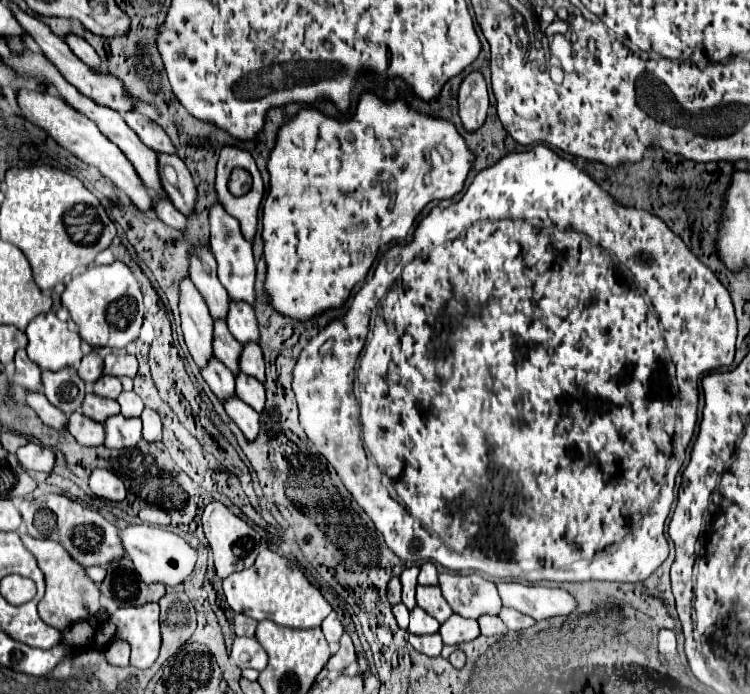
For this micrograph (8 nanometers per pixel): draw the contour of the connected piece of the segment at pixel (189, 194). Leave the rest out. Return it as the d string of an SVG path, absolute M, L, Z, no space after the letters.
M158 155L158 171L162 187L174 207L184 215L192 213L196 203L196 187L184 161L178 155Z

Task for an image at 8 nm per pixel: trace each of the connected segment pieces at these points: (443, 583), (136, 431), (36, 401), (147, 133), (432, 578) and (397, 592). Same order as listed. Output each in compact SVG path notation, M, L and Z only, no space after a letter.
M476 573L472 575L440 575L440 589L454 613L470 619L480 615L498 615L502 603L496 585Z
M118 413L118 415L112 415L104 421L104 429L106 429L104 445L108 449L134 447L142 439L140 417L124 417L122 413Z
M28 391L28 395L24 395L24 401L26 401L26 405L30 405L30 407L36 411L36 415L38 415L46 425L56 427L56 429L64 429L64 427L66 427L66 417L64 417L64 413L58 411L40 391L36 391L36 393Z
M130 111L128 115L122 115L122 117L124 117L126 125L140 137L140 141L146 147L150 147L158 153L176 153L176 149L174 149L172 141L168 139L168 135L156 123L152 123L148 117L144 117L136 111Z
M424 563L418 575L418 583L420 585L438 585L438 571L432 563Z
M392 577L390 583L388 583L388 601L392 605L400 603L400 595L402 595L402 583L400 583L398 577Z

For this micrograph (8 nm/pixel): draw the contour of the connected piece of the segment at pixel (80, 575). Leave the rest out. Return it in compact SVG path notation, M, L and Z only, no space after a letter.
M22 535L24 547L36 557L38 567L46 577L46 595L38 605L38 615L44 623L52 625L58 631L64 631L68 625L94 617L100 611L100 589L96 583L86 575L86 569L78 565L60 543L52 539L34 539L30 535Z

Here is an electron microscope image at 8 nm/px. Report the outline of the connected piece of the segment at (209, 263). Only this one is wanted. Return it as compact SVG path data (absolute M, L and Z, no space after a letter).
M202 245L192 249L190 255L190 279L196 285L196 289L202 293L204 301L210 307L210 315L214 319L218 317L226 317L228 313L228 293L224 291L222 283L216 277L216 259L212 255L212 251Z

